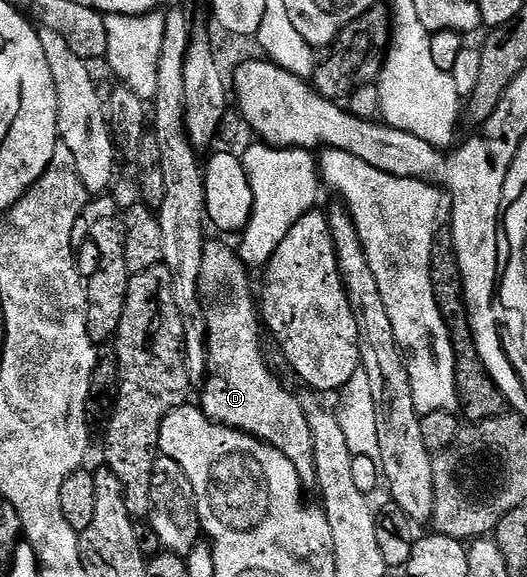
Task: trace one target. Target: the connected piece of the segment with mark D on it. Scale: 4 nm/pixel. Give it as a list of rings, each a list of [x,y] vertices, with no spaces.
[[[208,241],[204,248],[204,256],[201,261],[201,272],[199,282],[199,295],[203,298],[203,311],[207,320],[207,381],[202,383],[203,402],[201,401],[201,409],[212,422],[220,422],[223,426],[233,426],[236,430],[244,430],[247,434],[252,434],[254,438],[260,438],[262,442],[267,442],[270,446],[277,448],[285,456],[289,456],[289,460],[293,460],[293,464],[299,472],[299,478],[305,484],[315,482],[315,456],[313,454],[313,436],[309,432],[309,420],[305,416],[305,412],[301,408],[298,397],[283,387],[283,382],[277,375],[271,371],[271,366],[267,363],[267,358],[263,355],[263,338],[261,333],[261,310],[257,305],[257,290],[251,287],[251,278],[249,275],[249,267],[242,261],[239,254],[234,249],[231,250],[223,242]]]

